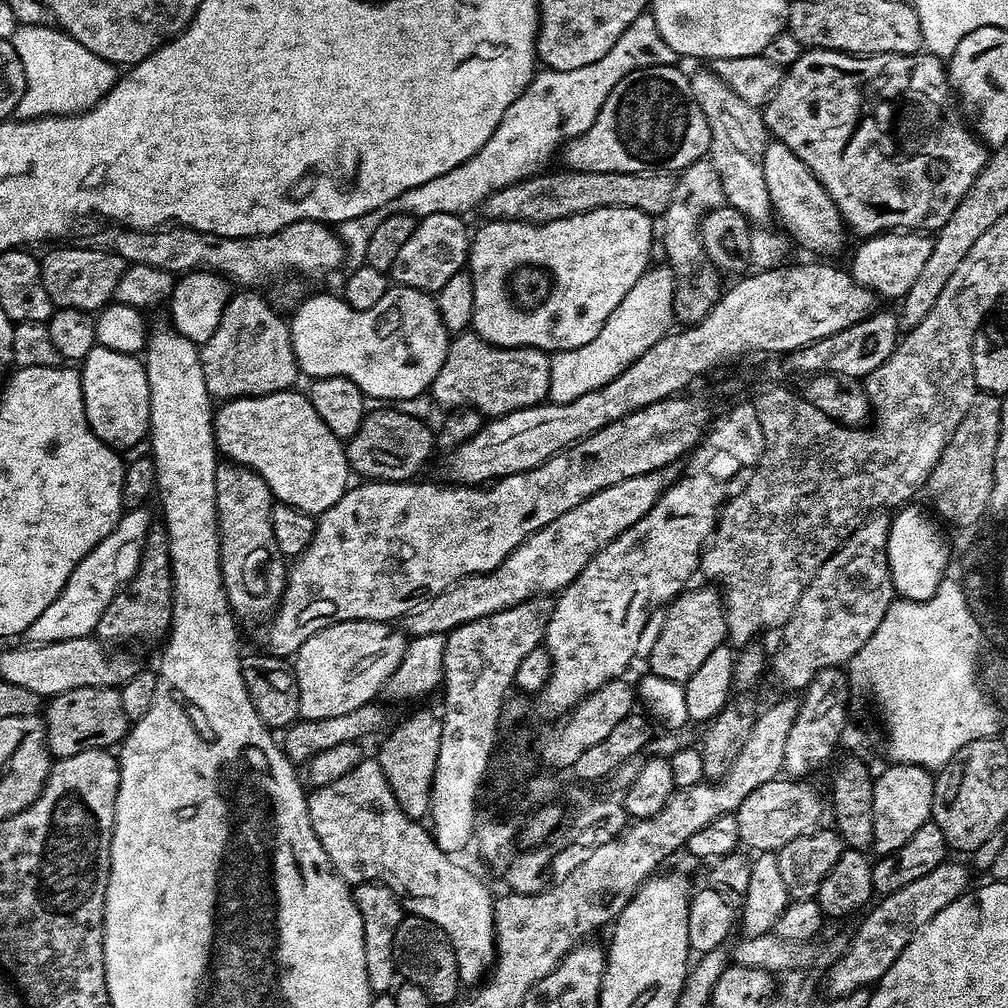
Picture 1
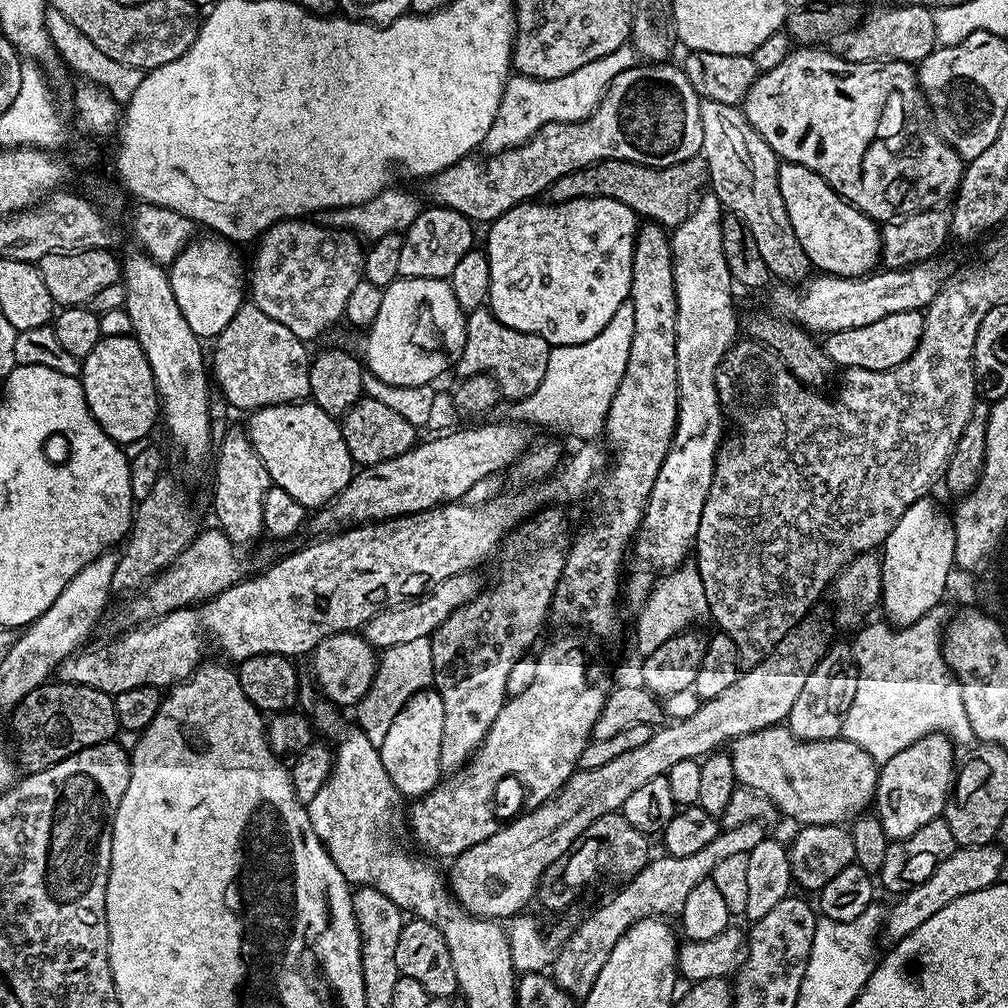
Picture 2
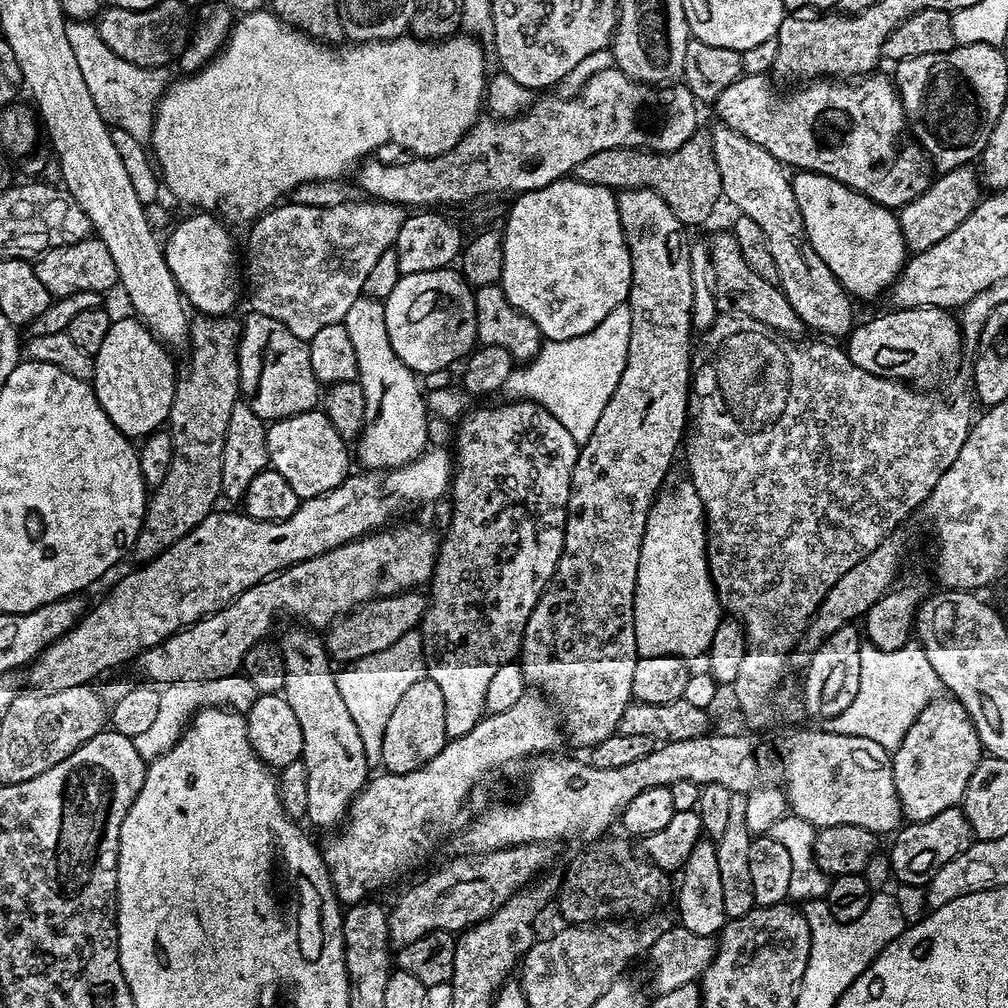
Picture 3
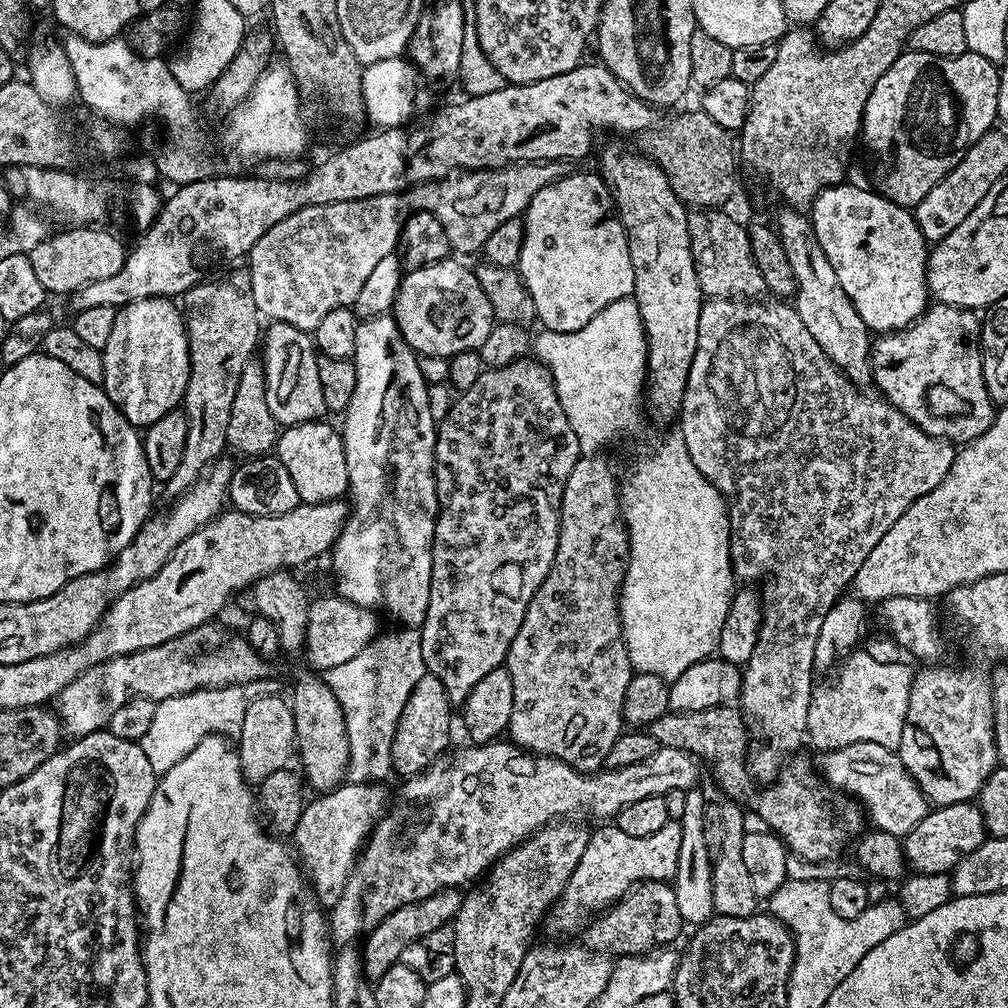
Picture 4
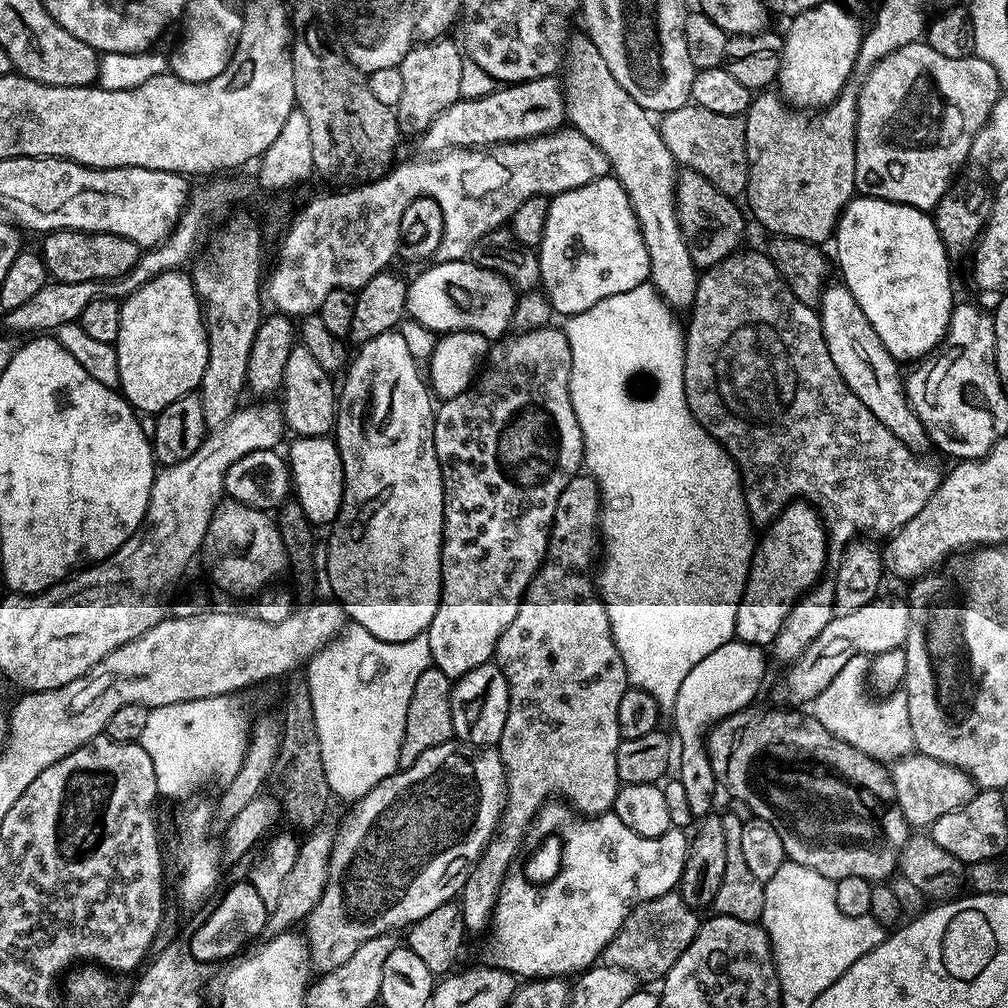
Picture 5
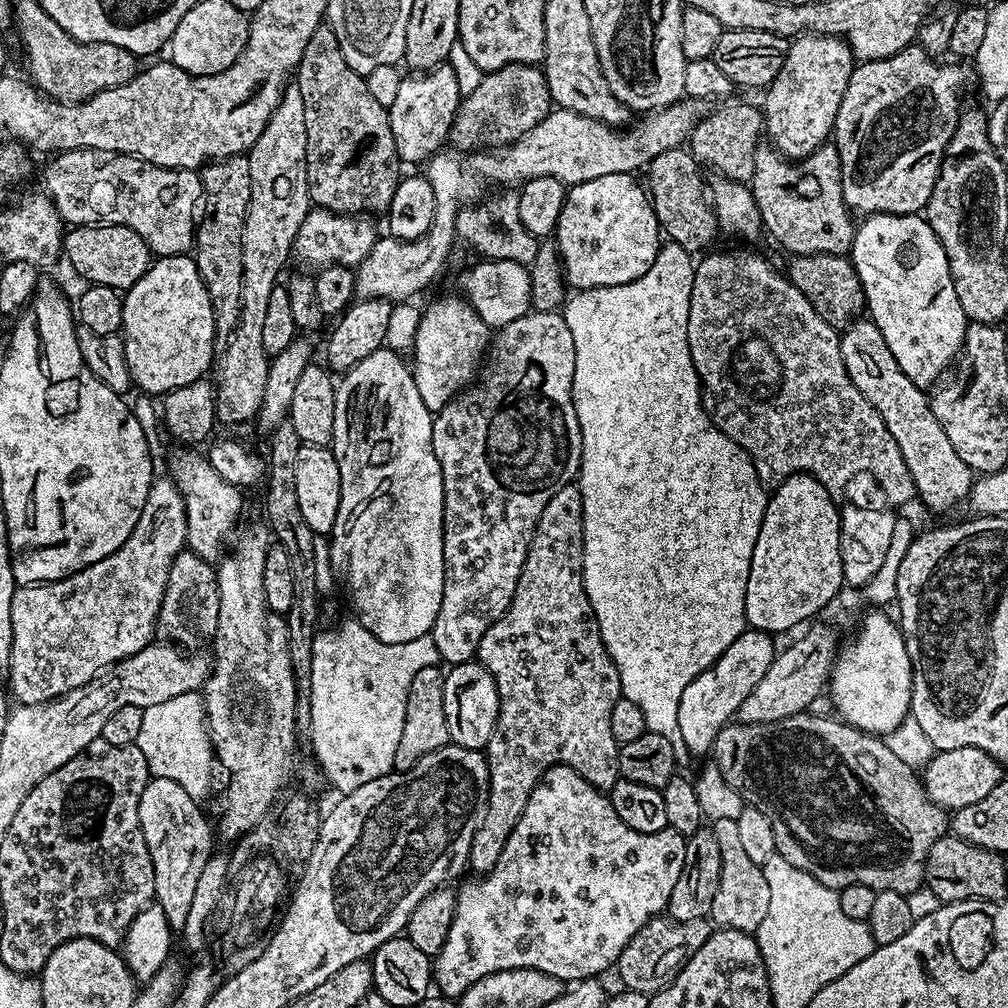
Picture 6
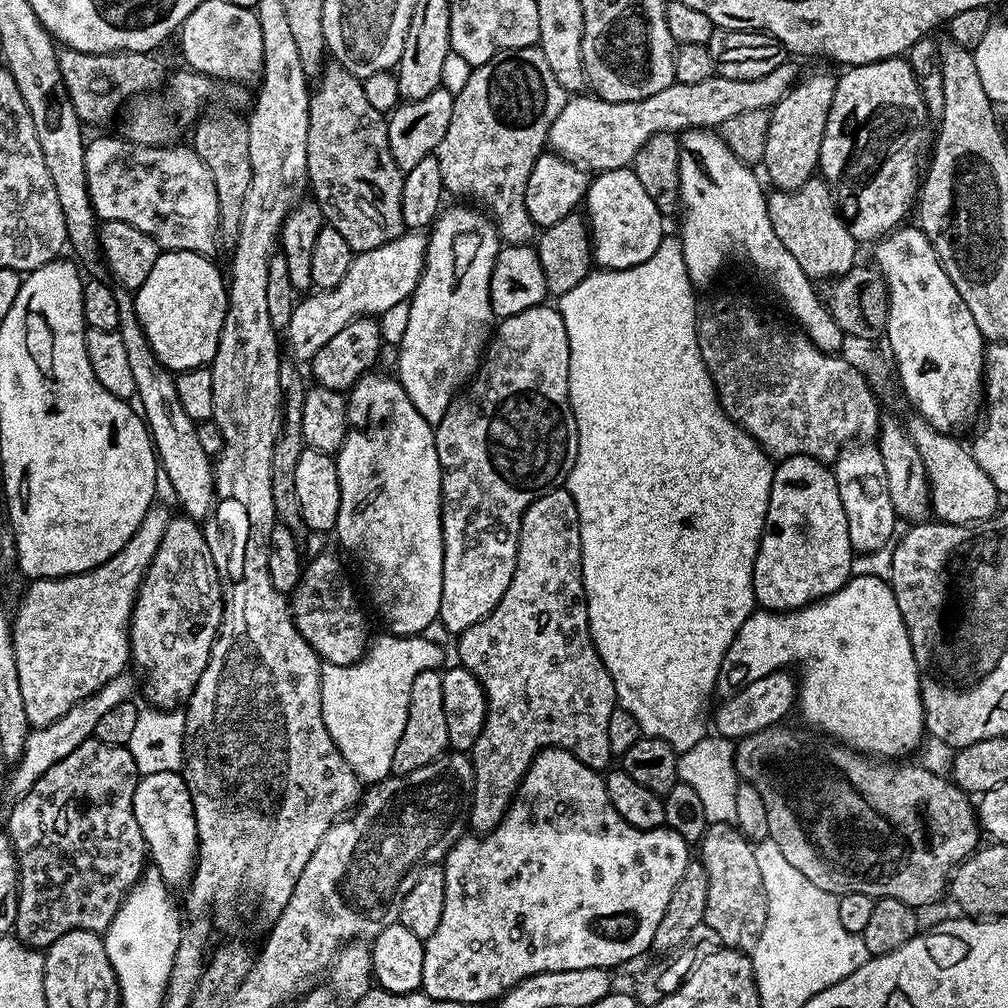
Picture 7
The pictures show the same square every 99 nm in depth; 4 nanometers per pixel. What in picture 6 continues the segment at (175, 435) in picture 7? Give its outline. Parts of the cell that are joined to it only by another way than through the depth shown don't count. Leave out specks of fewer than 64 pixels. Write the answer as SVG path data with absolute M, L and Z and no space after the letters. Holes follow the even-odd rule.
M180 446L168 460L170 479L176 483L176 489L182 494L186 506L186 532L188 534L187 551L198 554L198 558L216 562L225 555L224 539L232 532L232 527L240 520L244 512L245 493L230 486L218 475L218 470L210 466L207 455L198 453L188 446Z

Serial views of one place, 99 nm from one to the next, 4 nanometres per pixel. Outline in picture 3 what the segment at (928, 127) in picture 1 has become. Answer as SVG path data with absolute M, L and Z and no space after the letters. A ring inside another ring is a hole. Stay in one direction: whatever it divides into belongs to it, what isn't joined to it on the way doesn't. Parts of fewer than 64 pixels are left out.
M742 74L730 86L726 86L722 94L718 94L714 108L723 127L750 138L750 142L758 142L758 146L765 148L776 161L789 169L829 176L884 208L899 210L925 192L933 179L934 169L924 155L924 149L912 138L893 77L880 75L863 77L857 83L860 84L857 88L852 85L855 83L840 78L817 78L797 87L800 89L793 96L776 101L767 75Z

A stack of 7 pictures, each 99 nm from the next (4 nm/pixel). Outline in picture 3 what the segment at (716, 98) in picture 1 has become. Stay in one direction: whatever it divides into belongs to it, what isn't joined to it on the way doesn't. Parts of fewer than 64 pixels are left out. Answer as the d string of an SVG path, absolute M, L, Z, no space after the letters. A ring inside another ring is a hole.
M723 126L717 129L717 132L711 133L711 138L714 146L714 162L718 162L718 174L722 178L723 199L729 200L737 208L735 211L739 215L749 216L754 218L754 222L758 222L766 238L766 246L770 250L770 258L774 258L774 266L778 270L778 287L783 290L784 297L790 302L790 306L794 306L794 314L802 318L805 329L817 328L818 331L825 332L828 335L825 337L828 338L847 337L854 327L853 297L849 296L846 289L840 285L838 278L830 270L830 266L826 266L826 262L818 258L818 250L810 246L810 238L804 229L802 214L798 210L796 195L785 165L776 161L765 148L758 146L758 142L750 142L750 138Z

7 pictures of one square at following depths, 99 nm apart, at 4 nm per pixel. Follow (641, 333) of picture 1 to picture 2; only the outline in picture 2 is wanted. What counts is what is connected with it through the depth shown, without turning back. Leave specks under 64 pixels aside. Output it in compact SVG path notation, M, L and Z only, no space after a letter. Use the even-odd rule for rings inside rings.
M626 302L618 306L614 318L594 338L581 344L562 344L553 347L550 362L546 365L546 378L538 390L521 400L499 405L503 419L508 422L525 422L527 425L546 424L565 428L584 442L601 435L610 402L622 382L626 362L630 358L630 342L634 338L634 306Z

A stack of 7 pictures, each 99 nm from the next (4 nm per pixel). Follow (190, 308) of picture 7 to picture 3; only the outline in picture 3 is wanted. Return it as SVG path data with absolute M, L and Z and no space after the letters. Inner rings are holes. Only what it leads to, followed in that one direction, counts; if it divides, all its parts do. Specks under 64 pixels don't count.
M113 319L93 359L94 374L90 383L104 416L118 426L120 433L129 438L143 438L165 427L174 402L178 375L176 364L168 353L171 351L156 339L143 320L131 319Z

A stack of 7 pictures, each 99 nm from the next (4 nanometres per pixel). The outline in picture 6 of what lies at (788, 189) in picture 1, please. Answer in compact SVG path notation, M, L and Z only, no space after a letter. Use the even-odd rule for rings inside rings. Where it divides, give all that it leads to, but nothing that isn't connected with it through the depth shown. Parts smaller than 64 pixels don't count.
M880 212L877 216L869 216L859 221L852 238L850 259L858 278L862 282L867 315L872 323L878 326L878 330L882 330L882 338L886 338L886 346L890 346L890 354L894 354L894 362L898 362L902 374L906 374L906 378L910 378L910 382L914 382L922 389L931 389L931 384L951 366L952 359L956 355L958 357L961 355L964 347L964 335L970 323L968 315L962 310L962 302L958 302L958 294L954 291L954 282L950 274L950 262L946 262L946 250L942 250L942 242L938 242L934 230L923 215L895 216L894 214L882 214Z

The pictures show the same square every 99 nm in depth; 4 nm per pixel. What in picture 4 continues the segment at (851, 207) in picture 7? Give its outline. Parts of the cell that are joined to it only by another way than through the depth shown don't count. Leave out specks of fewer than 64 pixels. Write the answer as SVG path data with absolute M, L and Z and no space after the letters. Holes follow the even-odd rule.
M905 50L900 57L878 78L870 98L866 98L866 110L862 121L862 144L872 151L876 159L876 169L872 176L876 179L875 191L892 200L898 206L914 210L962 158L966 150L978 142L986 133L993 131L998 117L998 86L1000 74L997 65L986 58L967 51L954 58L942 58L934 54L922 54Z

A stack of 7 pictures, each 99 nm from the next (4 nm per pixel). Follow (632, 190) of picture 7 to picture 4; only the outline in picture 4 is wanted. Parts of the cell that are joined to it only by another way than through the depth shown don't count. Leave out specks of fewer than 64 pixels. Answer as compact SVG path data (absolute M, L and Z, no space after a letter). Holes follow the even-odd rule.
M595 171L575 172L538 190L522 215L524 241L518 271L534 298L537 321L550 332L582 330L610 302L629 299L634 293L628 239L604 177Z

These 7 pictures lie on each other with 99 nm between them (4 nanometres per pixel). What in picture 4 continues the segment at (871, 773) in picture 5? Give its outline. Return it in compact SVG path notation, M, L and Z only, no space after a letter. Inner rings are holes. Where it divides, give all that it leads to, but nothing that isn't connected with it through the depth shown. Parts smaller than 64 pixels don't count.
M736 706L693 712L670 710L662 718L658 718L658 722L652 724L650 731L659 747L686 750L707 767L709 764L721 790L728 795L725 797L732 802L745 802L744 800L755 798L756 788L752 785L753 777L750 775L750 743L748 744L748 728L744 723L745 717ZM795 755L794 760L789 759L777 771L776 779L757 794L753 811L766 820L769 829L801 861L840 860L845 855L843 852L847 848L849 851L853 841L865 831L865 813L853 797L825 786L817 771L815 774L811 762L800 755Z

